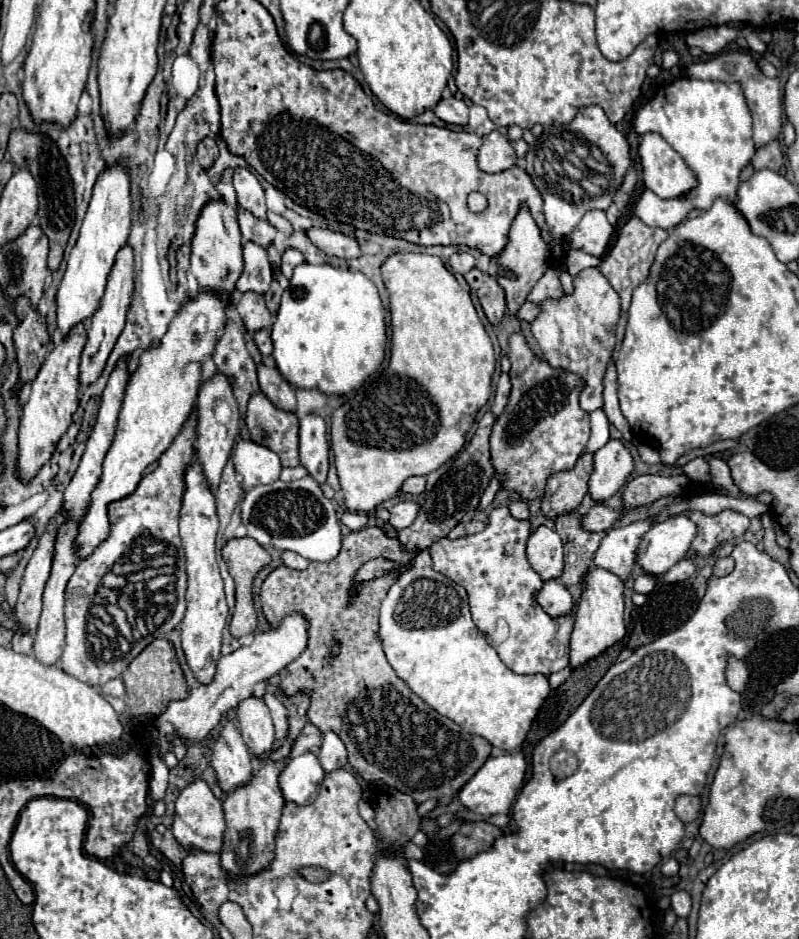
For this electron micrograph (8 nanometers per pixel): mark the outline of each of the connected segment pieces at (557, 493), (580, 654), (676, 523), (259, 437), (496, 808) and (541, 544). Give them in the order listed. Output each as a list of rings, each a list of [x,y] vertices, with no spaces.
[[[581,455],[577,465],[569,471],[559,471],[549,477],[543,495],[541,511],[545,517],[555,519],[559,513],[575,511],[587,495],[587,481],[593,473],[593,455]]]
[[[591,569],[587,577],[581,581],[583,593],[577,603],[575,613],[575,627],[571,633],[571,667],[579,667],[589,659],[601,655],[607,647],[621,641],[625,637],[625,623],[623,623],[623,581],[615,577],[615,573],[607,569]]]
[[[685,515],[653,525],[639,543],[637,565],[649,575],[663,575],[687,555],[697,527]]]
[[[263,393],[251,397],[245,417],[251,439],[275,451],[283,467],[299,465],[299,421],[295,413],[277,409]]]
[[[513,751],[499,757],[489,757],[485,765],[467,781],[467,785],[459,791],[459,801],[473,813],[479,815],[495,815],[495,813],[509,813],[513,807],[513,801],[517,799],[519,789],[523,787],[527,773],[527,761],[523,751]]]
[[[539,527],[527,541],[527,559],[543,581],[559,579],[563,573],[563,543],[553,529]]]

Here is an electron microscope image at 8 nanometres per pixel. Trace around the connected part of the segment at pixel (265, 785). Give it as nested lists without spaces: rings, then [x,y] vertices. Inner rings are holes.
[[[281,747],[275,749],[265,765],[253,773],[253,777],[233,789],[223,801],[223,811],[227,819],[227,831],[221,847],[221,865],[233,875],[253,875],[271,865],[275,859],[275,833],[283,809],[283,793],[279,793],[279,773],[281,765]]]

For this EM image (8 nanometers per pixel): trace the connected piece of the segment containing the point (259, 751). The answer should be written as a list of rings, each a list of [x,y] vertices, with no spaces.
[[[247,697],[237,705],[237,723],[247,743],[249,751],[255,755],[263,755],[265,751],[273,749],[275,733],[271,723],[271,713],[267,705],[259,697]]]

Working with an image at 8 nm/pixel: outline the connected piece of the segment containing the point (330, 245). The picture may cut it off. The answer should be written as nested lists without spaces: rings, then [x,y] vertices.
[[[309,229],[307,235],[327,255],[335,255],[335,257],[343,257],[343,259],[361,257],[361,247],[355,237],[349,237],[343,233],[333,233],[329,229]]]

